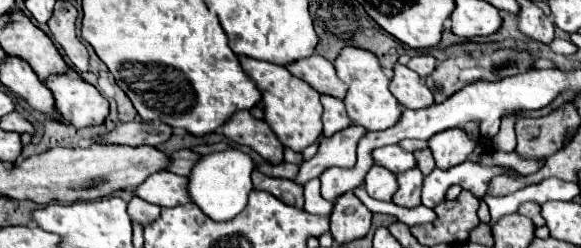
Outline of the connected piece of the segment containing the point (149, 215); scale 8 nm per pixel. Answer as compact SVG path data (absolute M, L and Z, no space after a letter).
M133 197L129 201L129 211L127 213L129 213L133 223L139 223L141 227L147 227L157 219L157 215L161 213L161 207L153 205L153 203L147 203L141 197Z

